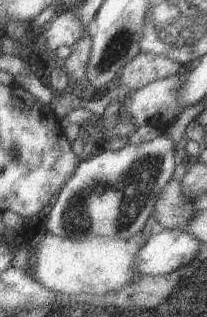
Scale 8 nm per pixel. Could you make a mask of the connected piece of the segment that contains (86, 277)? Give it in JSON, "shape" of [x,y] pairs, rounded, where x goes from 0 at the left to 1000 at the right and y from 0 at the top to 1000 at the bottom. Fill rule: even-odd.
{"shape":[[[193,735],[164,767],[155,798],[155,861],[145,871],[203,905],[242,912],[251,924],[319,931],[493,931],[522,918],[575,918],[580,905],[618,899],[662,880],[638,836],[667,779],[715,754],[686,735],[657,735],[623,754],[580,748],[478,748],[449,738],[329,751],[309,738],[280,744],[242,735]]]}

